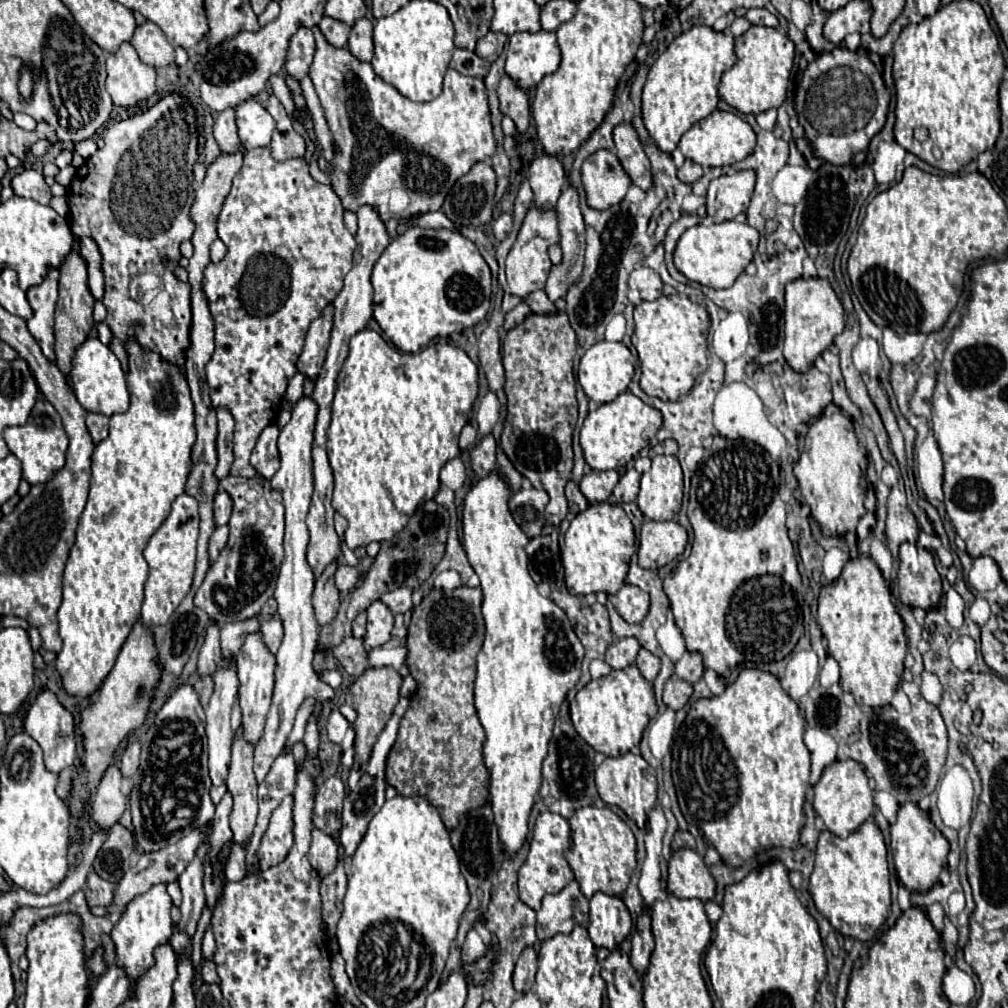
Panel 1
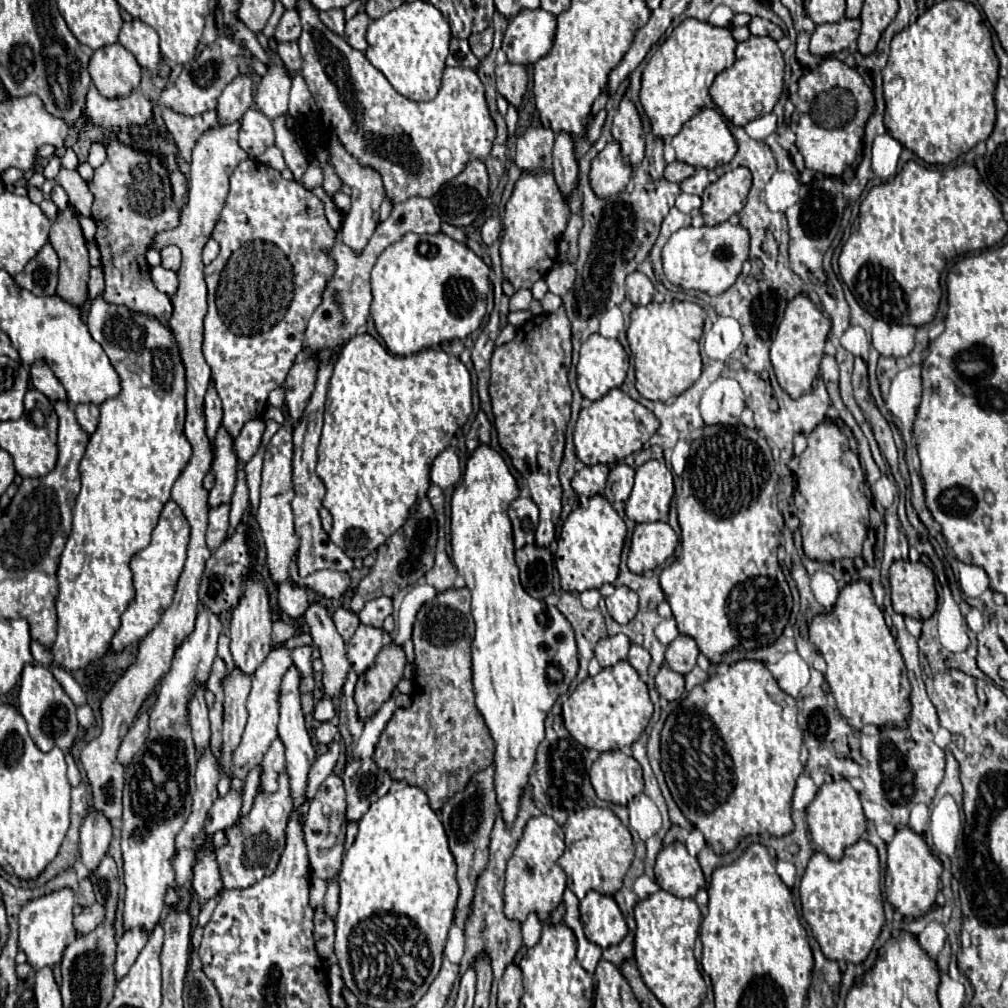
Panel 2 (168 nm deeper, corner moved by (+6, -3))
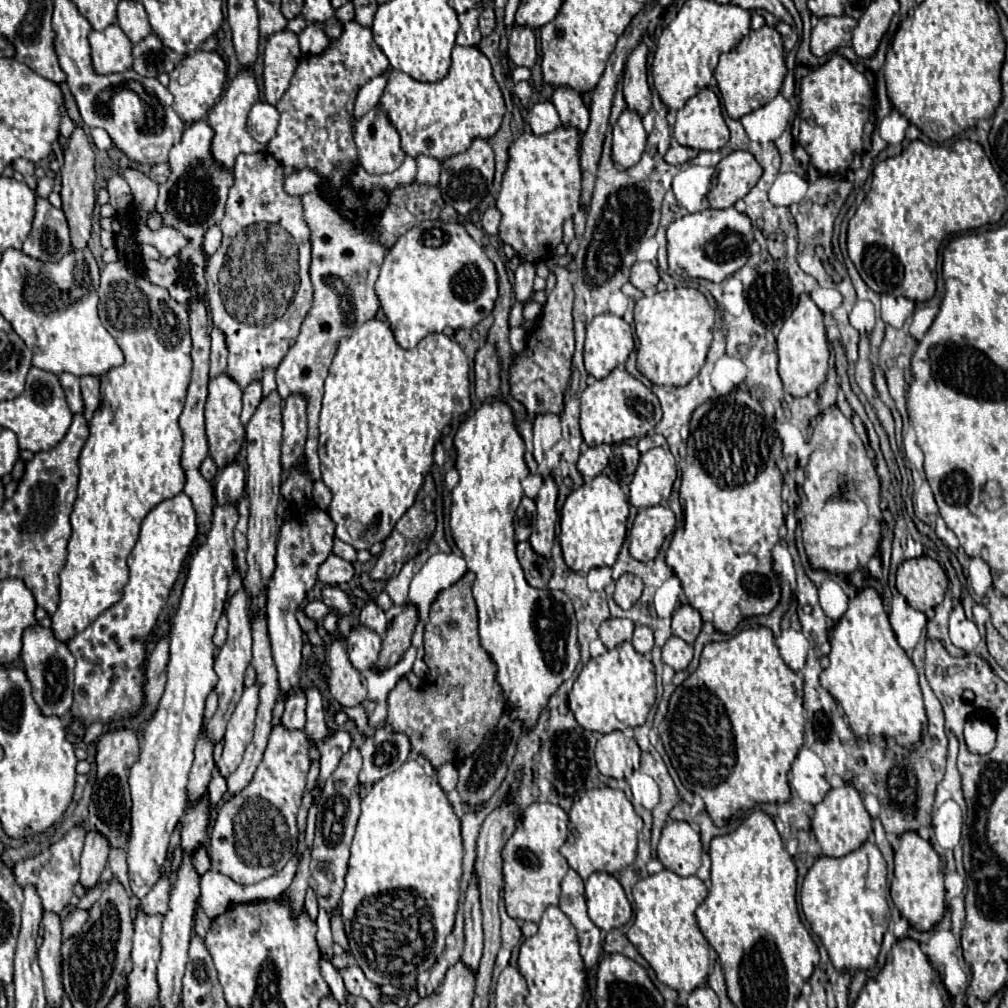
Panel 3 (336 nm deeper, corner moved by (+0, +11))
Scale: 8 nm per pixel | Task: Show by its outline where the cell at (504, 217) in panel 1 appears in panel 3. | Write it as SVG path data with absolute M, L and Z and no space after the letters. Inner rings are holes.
M491 206L491 208L483 214L481 224L483 224L483 230L485 230L487 234L497 234L497 232L499 232L499 224L501 224L501 212L499 212L495 206Z

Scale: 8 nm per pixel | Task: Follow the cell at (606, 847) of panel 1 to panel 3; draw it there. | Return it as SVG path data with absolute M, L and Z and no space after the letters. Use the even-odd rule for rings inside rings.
M595 788L585 792L581 800L573 804L569 812L569 834L567 842L561 846L561 854L583 880L593 872L617 874L635 860L637 834L641 828L643 820L635 814L631 802L621 790Z

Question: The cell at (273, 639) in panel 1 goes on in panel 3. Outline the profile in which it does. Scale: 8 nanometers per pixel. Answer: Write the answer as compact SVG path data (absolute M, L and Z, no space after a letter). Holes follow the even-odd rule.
M309 602L305 608L303 608L303 612L305 612L305 616L307 618L311 618L311 620L315 620L315 622L319 622L319 620L323 620L325 618L325 614L329 614L331 610L323 604L323 602Z

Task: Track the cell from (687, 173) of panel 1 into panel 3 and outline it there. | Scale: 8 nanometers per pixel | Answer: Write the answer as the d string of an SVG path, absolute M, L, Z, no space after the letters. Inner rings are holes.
M673 140L673 142L671 142L671 148L669 148L669 150L667 150L667 154L665 154L665 162L667 162L667 164L681 166L681 164L685 164L685 162L693 160L695 156L697 156L697 152L695 152L695 150L685 148L685 146L681 146L681 144L677 144L677 142Z

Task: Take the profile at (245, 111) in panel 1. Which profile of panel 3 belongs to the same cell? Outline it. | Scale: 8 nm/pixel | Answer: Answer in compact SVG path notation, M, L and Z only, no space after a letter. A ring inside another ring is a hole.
M257 102L247 120L247 130L251 138L255 138L259 144L269 144L271 138L275 138L279 126L279 112L269 102Z

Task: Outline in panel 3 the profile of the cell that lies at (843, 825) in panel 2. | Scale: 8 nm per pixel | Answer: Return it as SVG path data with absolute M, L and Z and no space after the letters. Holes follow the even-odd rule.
M847 782L839 788L831 788L825 794L825 798L815 806L811 826L815 830L815 836L817 836L817 842L821 844L823 854L839 858L839 856L845 856L845 854L857 850L867 840L867 836L871 832L871 816L865 810L859 790L851 782Z

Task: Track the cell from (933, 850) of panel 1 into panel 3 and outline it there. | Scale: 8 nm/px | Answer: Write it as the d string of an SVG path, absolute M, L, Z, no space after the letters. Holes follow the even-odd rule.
M905 832L899 836L899 850L895 850L895 872L891 882L891 898L901 916L909 920L917 930L929 930L945 912L945 864L935 852L929 840L923 840L917 832Z

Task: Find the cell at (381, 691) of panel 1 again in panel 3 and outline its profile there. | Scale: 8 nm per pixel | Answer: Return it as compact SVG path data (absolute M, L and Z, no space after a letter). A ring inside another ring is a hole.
M407 606L387 628L385 636L383 636L383 648L381 648L381 656L375 664L377 670L385 670L395 666L401 656L407 652L407 648L411 646L411 636L415 630L415 622L417 622L417 610L413 606Z

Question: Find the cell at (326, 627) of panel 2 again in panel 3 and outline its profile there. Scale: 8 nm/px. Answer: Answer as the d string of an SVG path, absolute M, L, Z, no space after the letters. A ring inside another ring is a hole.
M339 634L333 636L333 642L327 648L327 660L331 666L331 676L329 676L331 696L341 706L361 704L367 694L367 682L363 674L357 668L353 668L347 656L347 646Z

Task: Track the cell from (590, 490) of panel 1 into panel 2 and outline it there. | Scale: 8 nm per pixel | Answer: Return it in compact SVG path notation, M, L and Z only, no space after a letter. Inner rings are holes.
M605 464L585 466L583 470L579 470L579 472L575 474L575 478L571 480L571 486L573 486L573 490L575 490L577 494L581 494L581 496L603 494L607 474L609 474L609 466L605 466Z

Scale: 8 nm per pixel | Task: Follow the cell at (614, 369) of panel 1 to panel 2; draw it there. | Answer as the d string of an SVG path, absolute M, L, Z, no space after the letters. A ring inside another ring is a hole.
M591 334L581 344L577 362L577 386L589 400L599 400L611 388L621 386L629 368L629 356L619 340Z

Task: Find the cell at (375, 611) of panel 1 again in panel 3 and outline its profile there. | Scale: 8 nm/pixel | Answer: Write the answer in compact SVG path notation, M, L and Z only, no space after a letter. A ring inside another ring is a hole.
M359 624L351 630L347 638L347 650L349 650L349 660L351 664L363 672L375 668L375 662L381 652L381 636L373 632L371 628Z

